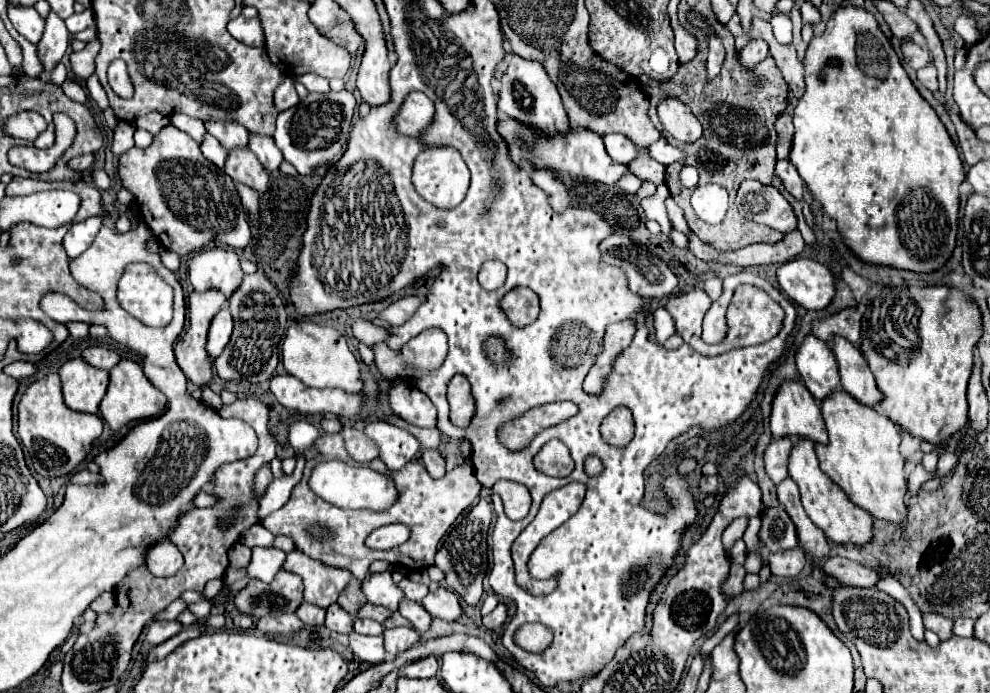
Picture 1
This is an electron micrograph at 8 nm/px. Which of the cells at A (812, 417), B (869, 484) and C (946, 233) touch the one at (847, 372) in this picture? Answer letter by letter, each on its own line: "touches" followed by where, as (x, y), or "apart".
A: apart
B: touches (858, 399)
C: apart

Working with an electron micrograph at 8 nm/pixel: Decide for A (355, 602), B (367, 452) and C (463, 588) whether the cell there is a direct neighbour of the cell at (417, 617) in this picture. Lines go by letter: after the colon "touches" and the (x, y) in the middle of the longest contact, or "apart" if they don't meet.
A: apart
B: apart
C: apart

